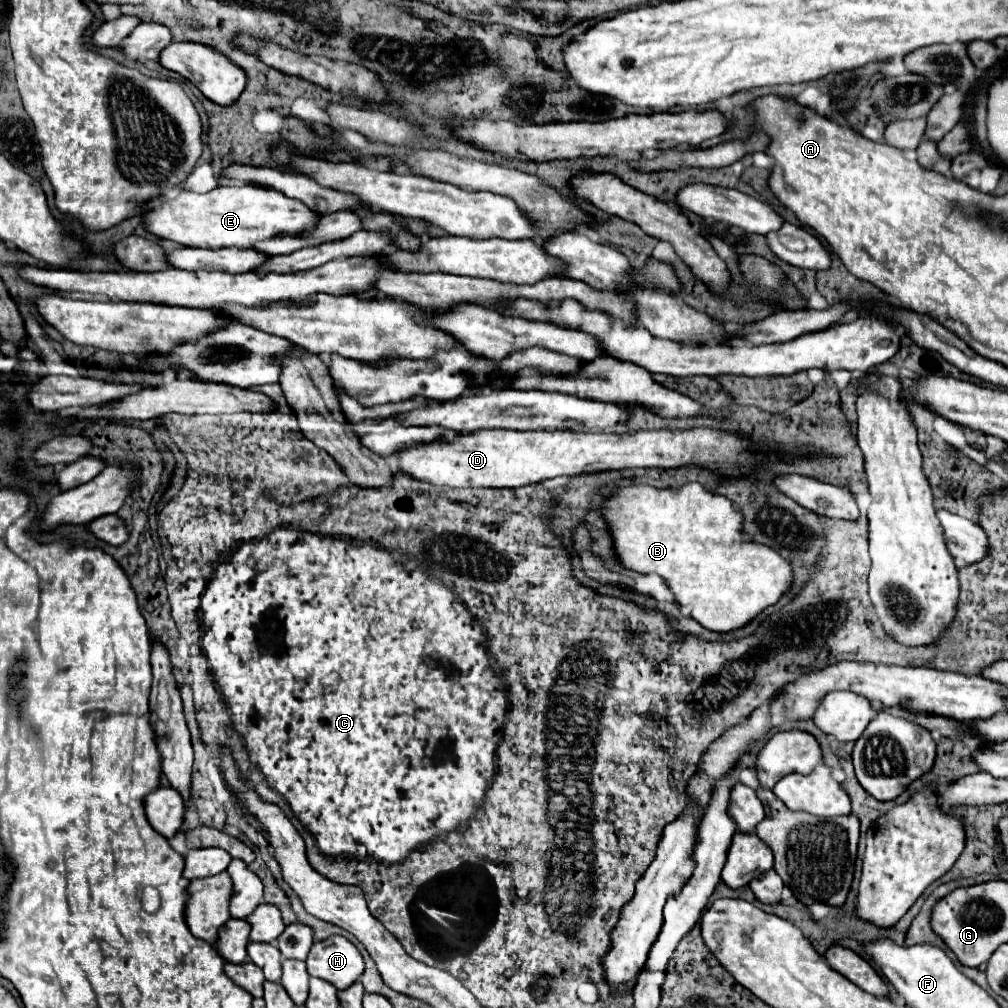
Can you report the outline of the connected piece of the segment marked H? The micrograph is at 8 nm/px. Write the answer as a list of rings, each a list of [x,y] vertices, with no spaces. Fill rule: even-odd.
[[[330,936],[312,946],[306,968],[310,976],[334,984],[336,990],[344,990],[364,972],[364,960],[350,940],[344,936]]]

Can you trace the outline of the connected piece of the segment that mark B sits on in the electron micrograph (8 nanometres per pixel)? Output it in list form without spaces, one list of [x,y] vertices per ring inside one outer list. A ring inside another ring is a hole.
[[[686,484],[682,488],[658,490],[652,486],[628,486],[604,504],[606,522],[610,526],[616,554],[622,564],[642,574],[662,576],[674,592],[674,600],[688,608],[690,616],[704,628],[714,632],[730,632],[750,622],[766,606],[774,604],[792,582],[790,564],[770,546],[742,540],[742,514],[724,498],[710,494],[700,484]]]

